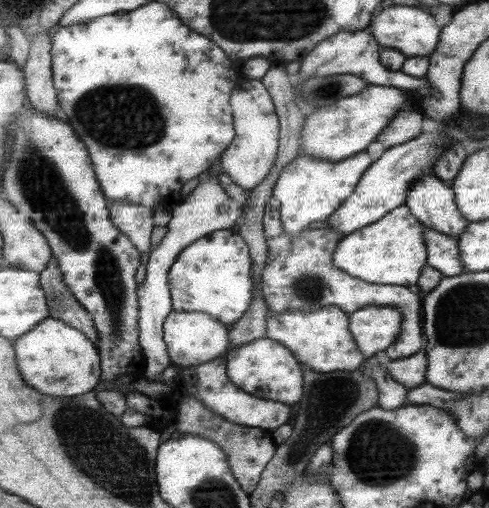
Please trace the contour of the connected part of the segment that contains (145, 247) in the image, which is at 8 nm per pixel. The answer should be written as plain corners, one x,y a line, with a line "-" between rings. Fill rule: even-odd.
113,202
109,206
112,222
124,232
142,253
151,253
153,211
149,207
125,202

